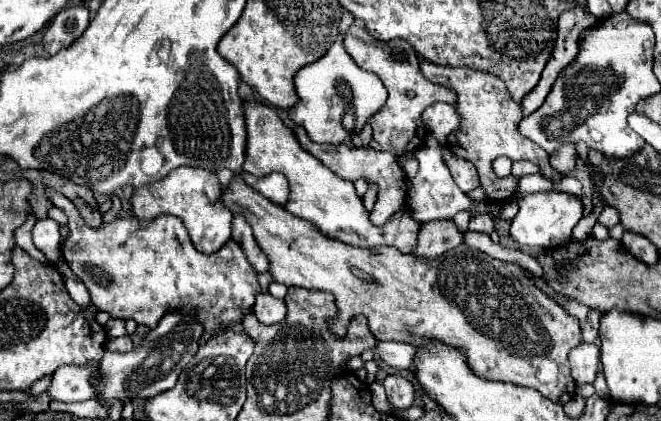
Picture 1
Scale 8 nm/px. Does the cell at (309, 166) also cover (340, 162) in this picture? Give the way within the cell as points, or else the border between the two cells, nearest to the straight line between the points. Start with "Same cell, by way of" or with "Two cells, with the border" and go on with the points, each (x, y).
Two cells, with the border (293, 127), (295, 135), (305, 151), (319, 159), (325, 167), (331, 169), (341, 179), (353, 182)

